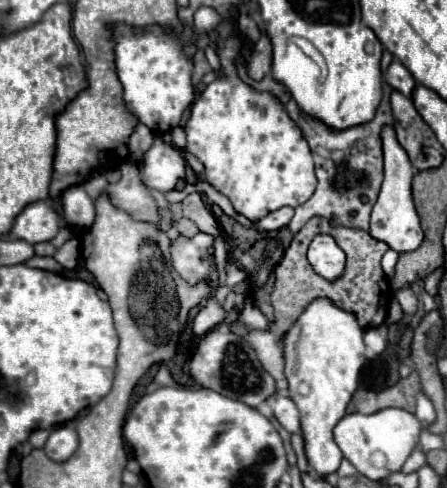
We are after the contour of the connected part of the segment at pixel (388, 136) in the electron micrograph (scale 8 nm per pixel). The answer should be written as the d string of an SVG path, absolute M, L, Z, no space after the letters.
M384 127L382 129L382 141L384 141L384 183L382 183L382 191L380 197L372 209L372 219L370 219L370 235L378 241L384 241L390 249L394 249L396 253L408 253L420 247L424 233L420 227L420 219L412 201L412 163L406 155L406 151L400 147L394 129L392 127Z

